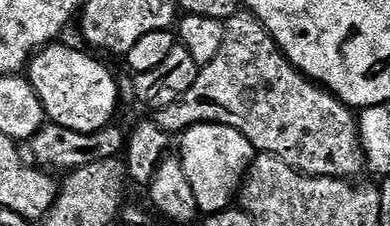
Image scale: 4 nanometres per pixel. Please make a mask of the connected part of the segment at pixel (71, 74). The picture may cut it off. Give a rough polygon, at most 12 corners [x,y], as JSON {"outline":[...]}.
{"outline":[[52,43],[25,69],[47,121],[96,133],[119,85],[98,56]]}

